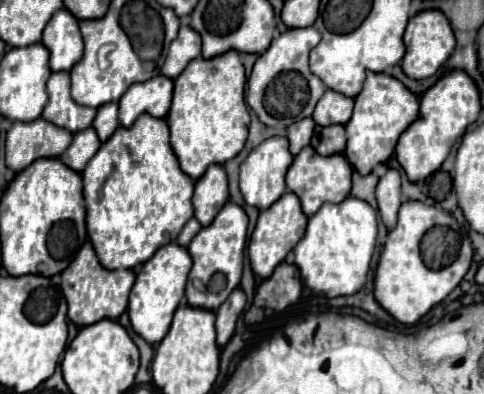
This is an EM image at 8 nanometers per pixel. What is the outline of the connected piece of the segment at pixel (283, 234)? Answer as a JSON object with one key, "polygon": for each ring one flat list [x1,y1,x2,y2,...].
{"polygon":[[293,192,283,194,273,206,263,210,259,214,257,226,255,226,251,240,249,240,249,260,251,260,253,272,259,278,269,278,273,274,275,266,279,262,283,262,287,258,287,254,293,250,293,246,303,238,305,226,307,226,307,216,301,208,299,198]]}

